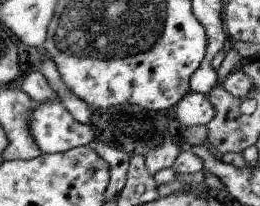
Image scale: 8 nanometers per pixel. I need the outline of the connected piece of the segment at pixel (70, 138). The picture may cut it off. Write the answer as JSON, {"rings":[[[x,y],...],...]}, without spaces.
{"rings":[[[56,95],[48,102],[34,104],[30,114],[29,132],[42,154],[57,154],[76,146],[90,146],[94,139],[91,126],[74,120]]]}

